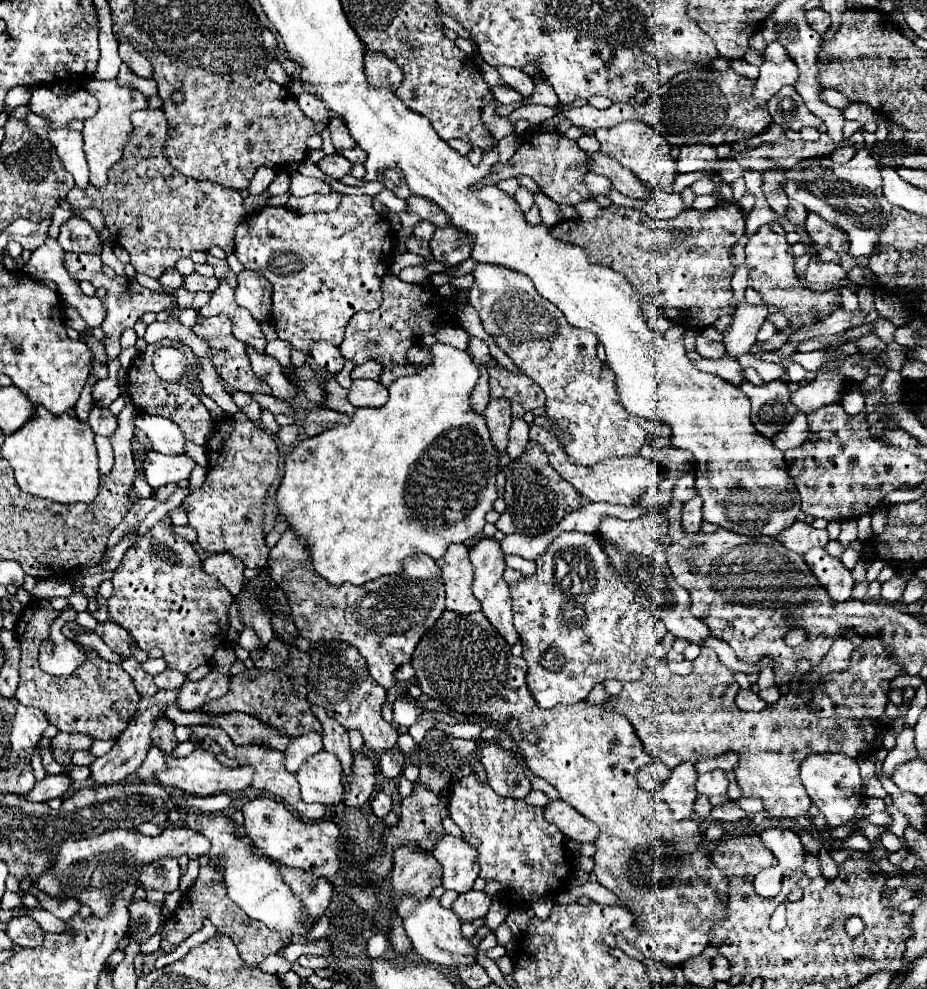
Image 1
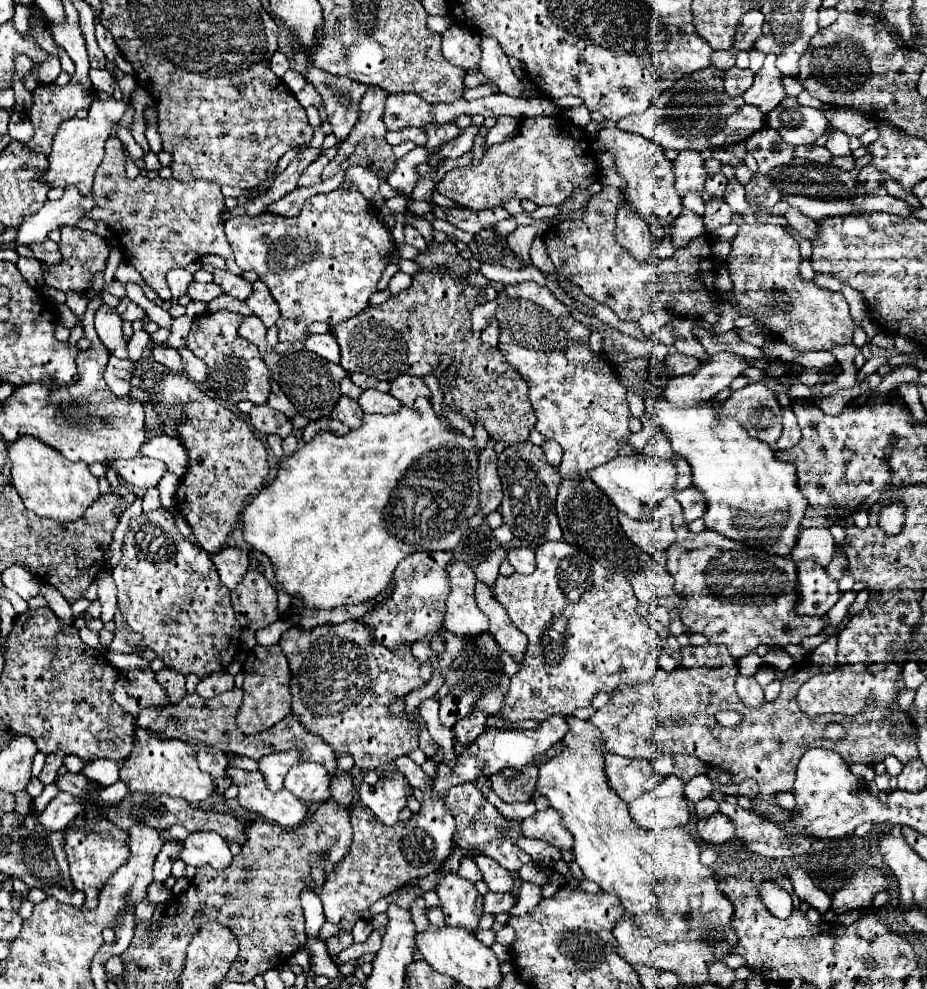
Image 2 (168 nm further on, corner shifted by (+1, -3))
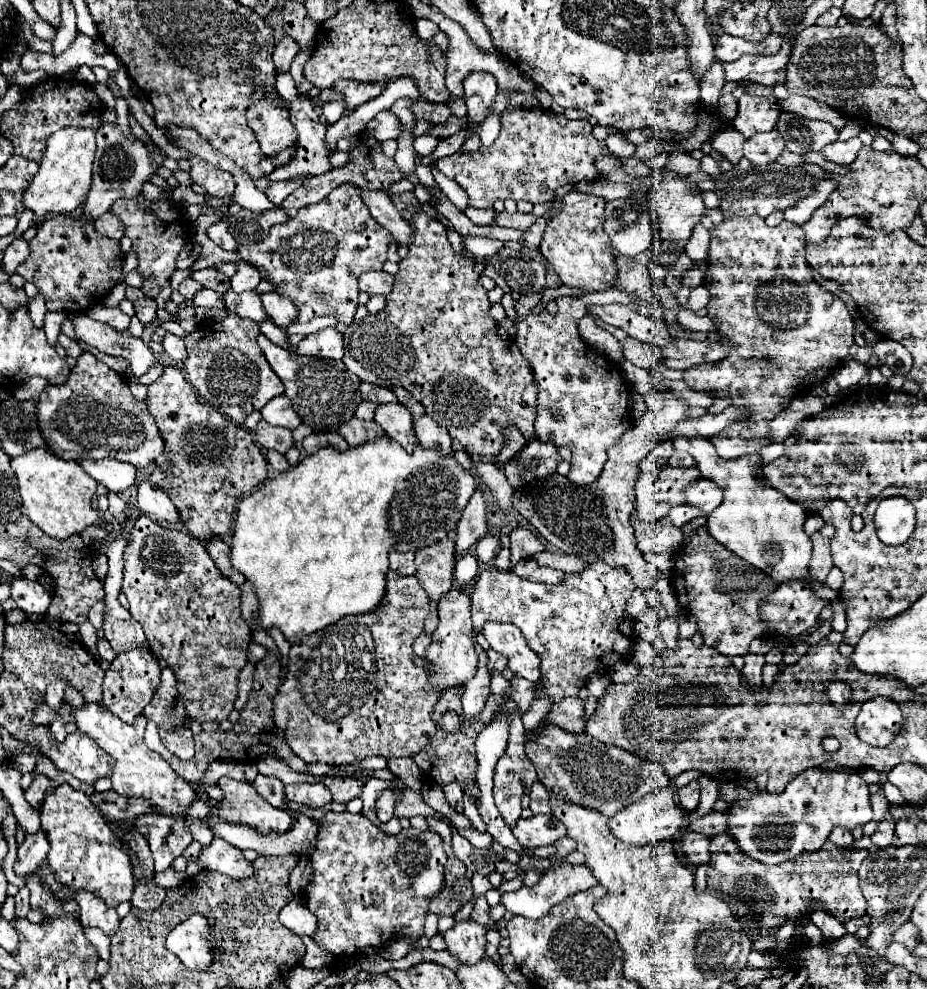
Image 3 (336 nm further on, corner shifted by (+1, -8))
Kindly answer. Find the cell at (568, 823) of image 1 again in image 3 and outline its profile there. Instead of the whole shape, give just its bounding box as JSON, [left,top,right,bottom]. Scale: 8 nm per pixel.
[512,816,566,850]

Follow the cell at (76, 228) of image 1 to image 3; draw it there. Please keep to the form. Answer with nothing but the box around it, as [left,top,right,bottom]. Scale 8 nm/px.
[16,216,124,312]

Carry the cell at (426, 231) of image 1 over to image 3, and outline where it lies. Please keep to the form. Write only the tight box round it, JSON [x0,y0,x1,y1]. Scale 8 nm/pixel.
[464,236,504,260]

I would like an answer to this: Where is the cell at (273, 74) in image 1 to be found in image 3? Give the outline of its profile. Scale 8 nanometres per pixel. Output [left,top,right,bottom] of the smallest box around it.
[272,34,300,70]

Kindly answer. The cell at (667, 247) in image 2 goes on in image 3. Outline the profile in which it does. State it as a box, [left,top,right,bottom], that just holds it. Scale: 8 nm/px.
[516,289,632,486]

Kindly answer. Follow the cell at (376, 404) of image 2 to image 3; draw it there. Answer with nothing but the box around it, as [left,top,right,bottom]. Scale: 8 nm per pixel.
[374,404,418,452]

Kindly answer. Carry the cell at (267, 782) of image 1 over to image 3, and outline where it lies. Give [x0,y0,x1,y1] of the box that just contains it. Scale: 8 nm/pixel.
[216,778,292,834]

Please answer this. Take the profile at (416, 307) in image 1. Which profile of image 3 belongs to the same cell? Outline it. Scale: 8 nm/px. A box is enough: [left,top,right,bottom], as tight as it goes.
[344,212,536,456]

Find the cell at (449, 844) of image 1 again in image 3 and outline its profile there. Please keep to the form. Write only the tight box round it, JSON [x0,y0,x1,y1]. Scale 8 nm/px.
[444,922,486,964]

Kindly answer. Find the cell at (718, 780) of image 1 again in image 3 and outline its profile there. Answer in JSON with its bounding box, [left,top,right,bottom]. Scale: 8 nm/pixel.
[678,780,700,812]

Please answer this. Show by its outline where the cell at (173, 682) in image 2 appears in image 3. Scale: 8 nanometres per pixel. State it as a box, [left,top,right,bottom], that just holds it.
[144,670,194,760]

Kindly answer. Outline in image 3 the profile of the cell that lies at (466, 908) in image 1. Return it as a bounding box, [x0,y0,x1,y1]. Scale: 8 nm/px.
[502,862,598,918]

